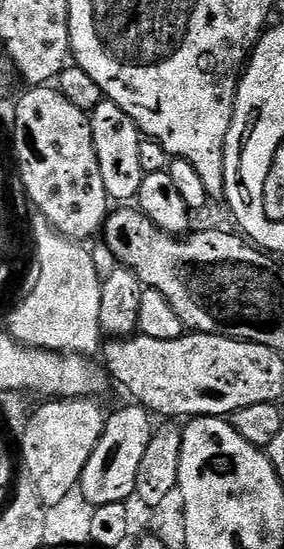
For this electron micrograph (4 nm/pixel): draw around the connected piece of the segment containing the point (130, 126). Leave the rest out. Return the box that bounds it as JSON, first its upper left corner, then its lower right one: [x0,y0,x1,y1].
[90,100,144,204]

